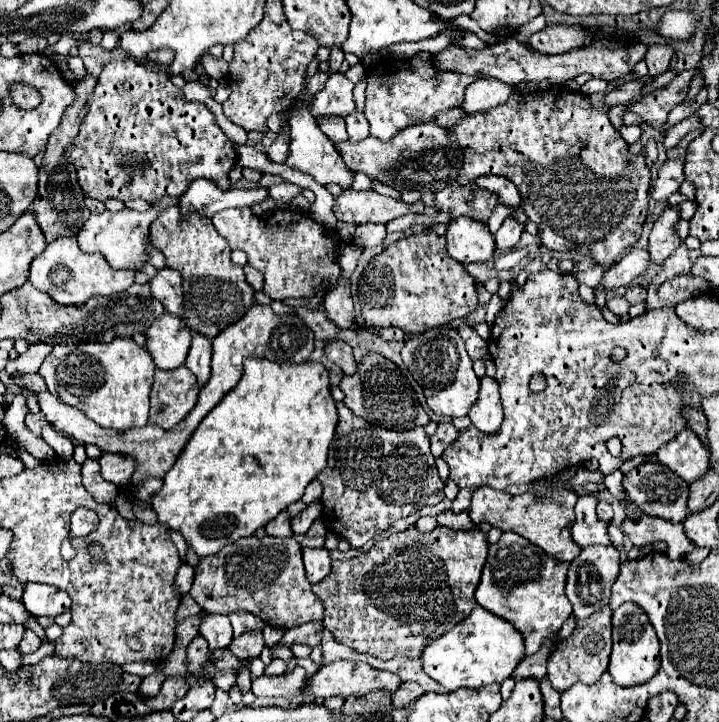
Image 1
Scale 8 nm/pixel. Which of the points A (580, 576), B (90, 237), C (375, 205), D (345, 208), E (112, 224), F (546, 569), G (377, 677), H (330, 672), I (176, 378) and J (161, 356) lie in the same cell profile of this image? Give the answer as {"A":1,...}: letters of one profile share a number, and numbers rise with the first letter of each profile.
{"A":1,"B":2,"C":3,"D":3,"E":2,"F":4,"G":5,"H":5,"I":6,"J":7}

